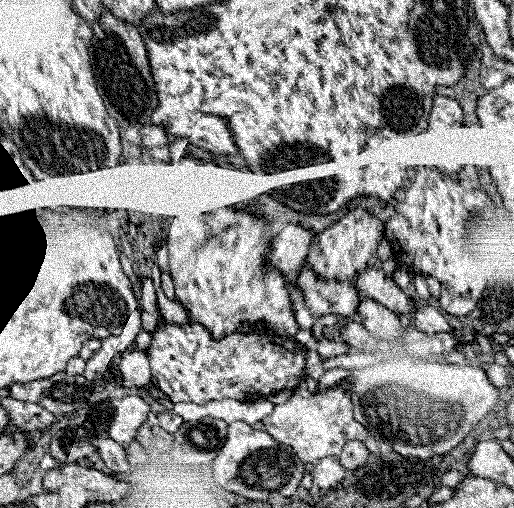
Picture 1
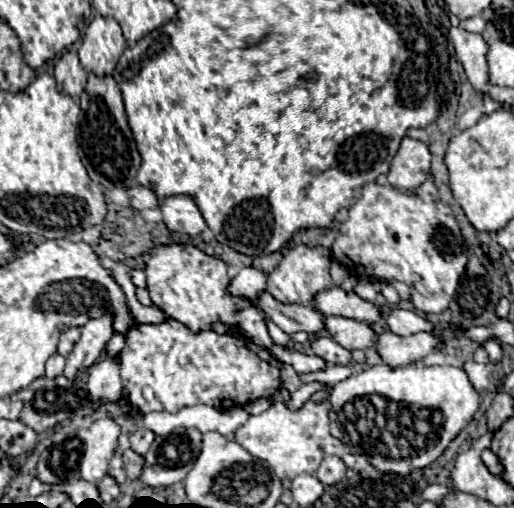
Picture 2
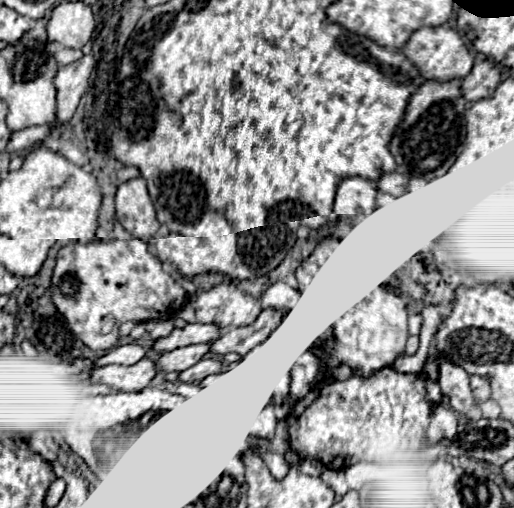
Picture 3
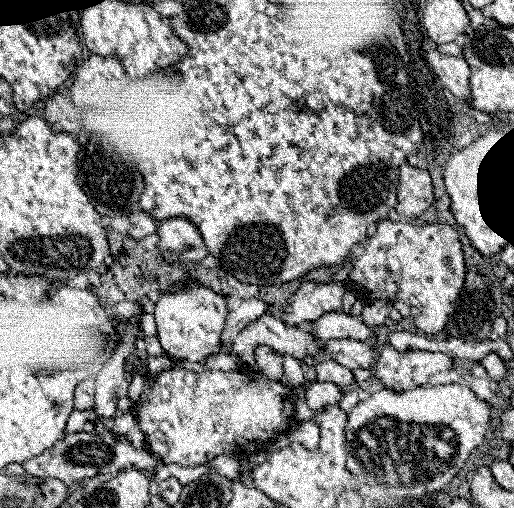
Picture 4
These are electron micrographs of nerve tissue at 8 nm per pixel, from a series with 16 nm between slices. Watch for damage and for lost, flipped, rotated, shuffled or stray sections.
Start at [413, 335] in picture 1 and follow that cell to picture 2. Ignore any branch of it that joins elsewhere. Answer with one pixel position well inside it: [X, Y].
[396, 351]

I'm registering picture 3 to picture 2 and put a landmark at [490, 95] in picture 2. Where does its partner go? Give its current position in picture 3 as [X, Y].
[52, 132]

